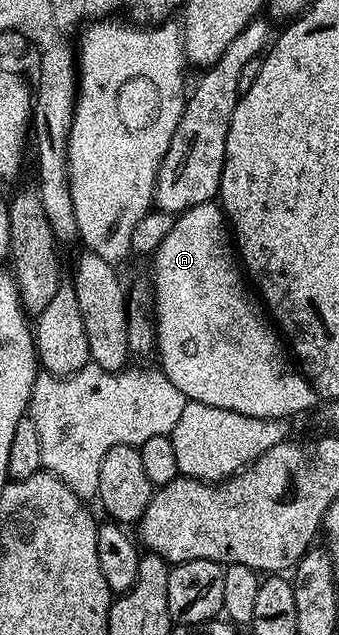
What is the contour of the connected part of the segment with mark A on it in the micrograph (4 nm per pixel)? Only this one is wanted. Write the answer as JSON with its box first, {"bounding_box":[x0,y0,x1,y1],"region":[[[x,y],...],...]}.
{"bounding_box":[153,201,317,420],"region":[[[214,201],[202,202],[183,211],[174,219],[169,234],[154,250],[153,259],[155,259],[153,317],[155,344],[160,362],[158,365],[164,376],[187,397],[189,402],[225,408],[241,416],[276,420],[288,420],[287,418],[293,417],[294,414],[303,414],[306,410],[314,408],[315,402],[317,403],[315,389],[293,365],[281,341],[280,331],[265,313],[260,299],[253,293],[241,269],[237,247],[222,205]]]}

